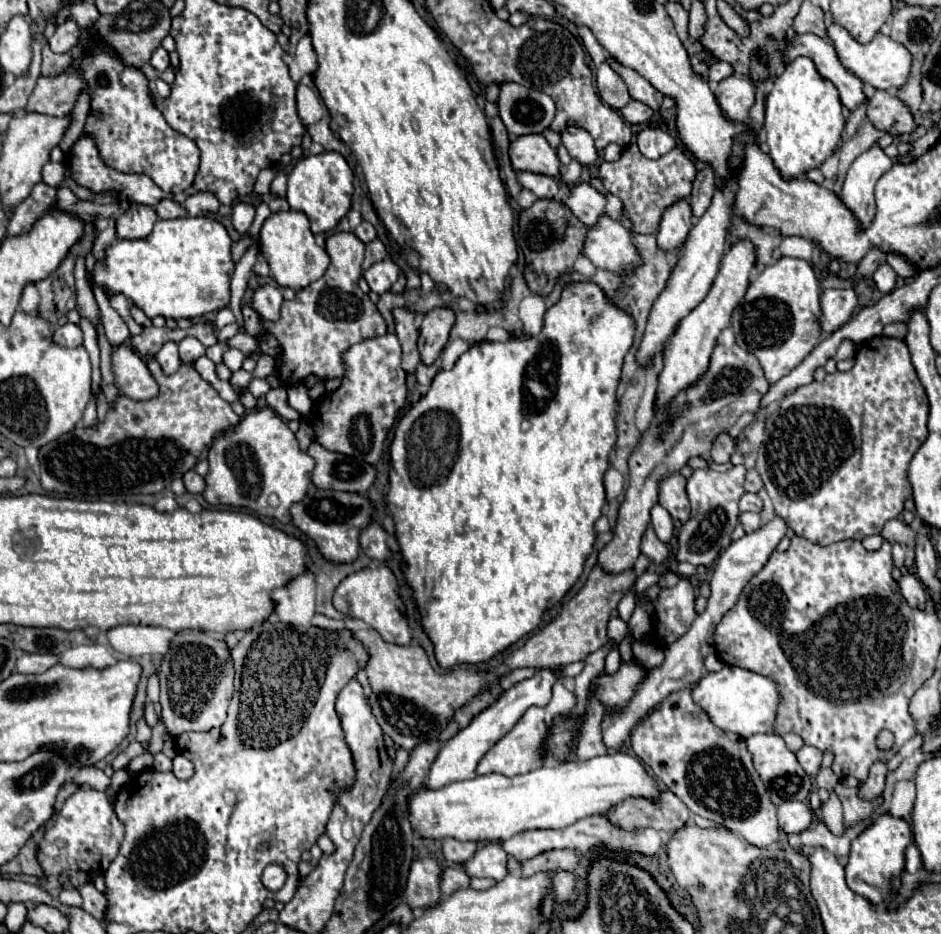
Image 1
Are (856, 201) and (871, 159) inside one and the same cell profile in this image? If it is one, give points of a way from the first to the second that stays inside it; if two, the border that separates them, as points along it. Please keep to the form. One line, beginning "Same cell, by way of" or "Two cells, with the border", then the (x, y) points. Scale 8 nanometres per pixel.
Same cell, by way of (856, 192)

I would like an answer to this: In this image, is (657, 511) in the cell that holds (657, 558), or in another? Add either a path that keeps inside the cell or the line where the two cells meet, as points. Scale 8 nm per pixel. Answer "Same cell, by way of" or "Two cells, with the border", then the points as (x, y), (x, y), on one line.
Two cells, with the border (651, 525), (655, 530), (656, 536), (658, 536), (658, 538), (662, 540), (662, 542), (668, 543)

